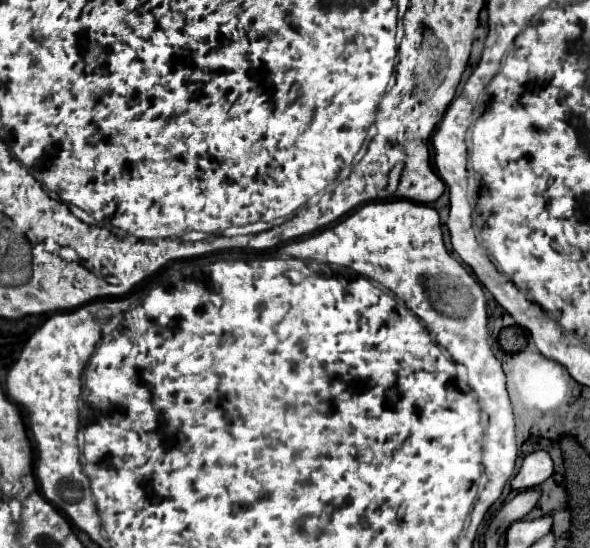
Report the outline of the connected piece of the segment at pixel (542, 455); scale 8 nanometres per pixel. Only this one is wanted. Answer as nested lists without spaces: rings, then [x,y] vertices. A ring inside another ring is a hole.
[[[538,450],[524,458],[520,472],[510,482],[510,488],[512,488],[512,492],[530,490],[530,488],[536,488],[538,484],[542,484],[544,480],[548,480],[550,476],[552,476],[550,454],[544,450]]]

